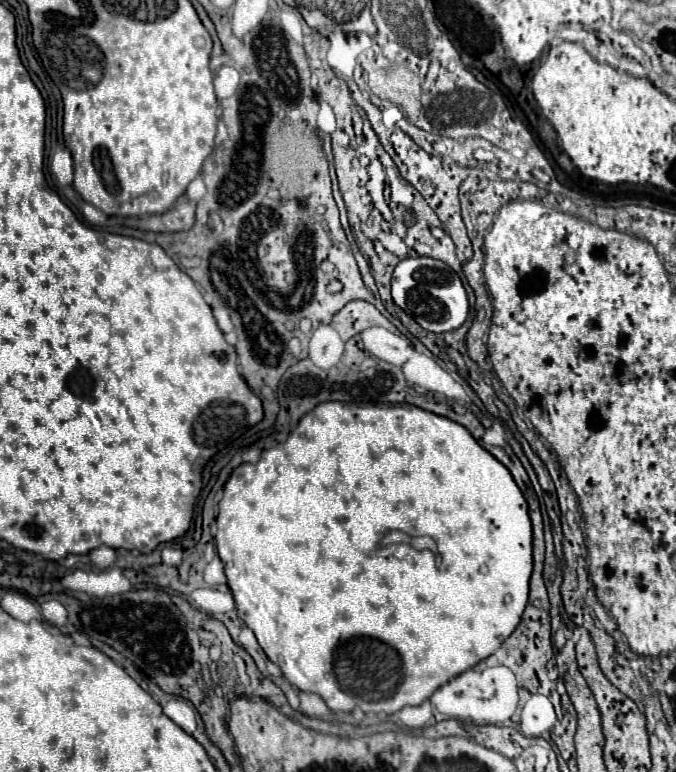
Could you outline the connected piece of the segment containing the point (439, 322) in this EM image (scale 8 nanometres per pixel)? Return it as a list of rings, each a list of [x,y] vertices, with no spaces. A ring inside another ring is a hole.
[[[431,257],[403,259],[393,271],[393,301],[411,315],[425,331],[447,333],[459,329],[469,317],[469,299],[459,275],[443,261]]]

